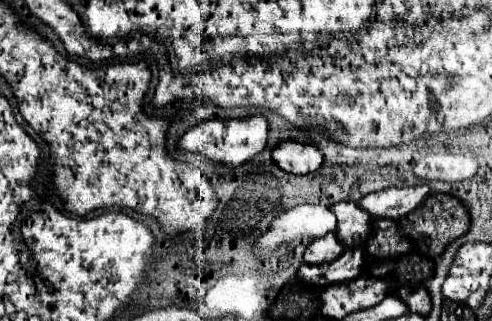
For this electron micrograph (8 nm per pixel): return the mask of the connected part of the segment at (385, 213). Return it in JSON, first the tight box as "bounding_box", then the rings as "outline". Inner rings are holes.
{"bounding_box":[357,185,429,219],"outline":[[[427,185],[415,187],[391,187],[369,193],[357,201],[357,205],[375,219],[399,219],[411,213],[429,195]]]}

